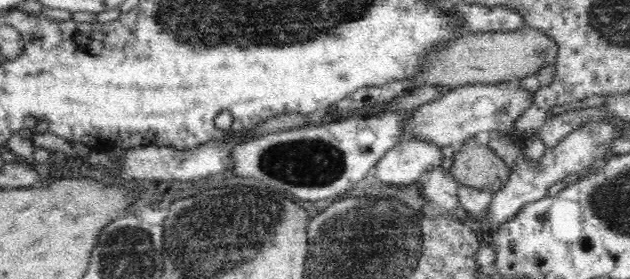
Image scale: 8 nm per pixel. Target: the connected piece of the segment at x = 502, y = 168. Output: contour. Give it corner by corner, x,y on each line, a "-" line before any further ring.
475,136
466,139
460,147
456,148
453,163
450,165
450,172
461,185
476,187
478,189
487,187
496,192
508,181
510,169
506,167
504,161
498,157
488,144
476,142
474,140

